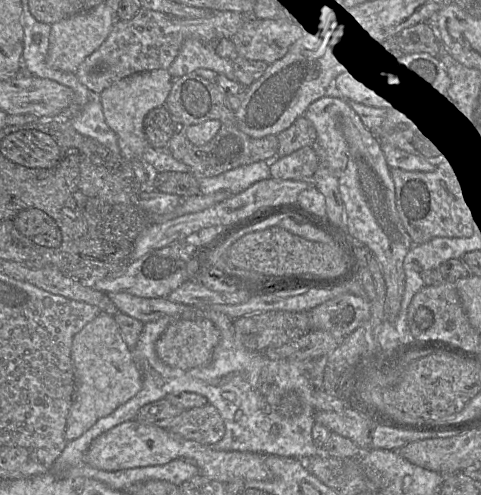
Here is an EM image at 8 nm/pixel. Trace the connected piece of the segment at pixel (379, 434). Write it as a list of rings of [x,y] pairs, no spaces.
[[[373,425],[371,448],[398,450],[402,446],[424,439],[448,438],[460,434],[458,431],[413,431],[388,426]]]

